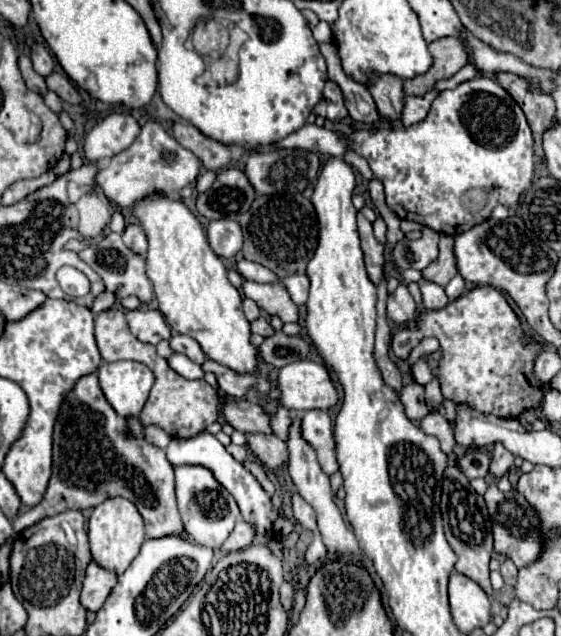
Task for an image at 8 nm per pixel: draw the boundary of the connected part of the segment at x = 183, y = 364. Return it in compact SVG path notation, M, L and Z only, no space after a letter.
M172 353L170 357L168 357L168 365L178 373L178 375L182 375L182 377L186 377L186 379L202 379L204 377L204 371L202 371L202 367L200 365L196 365L194 361L190 361L186 355L182 355L182 353Z

